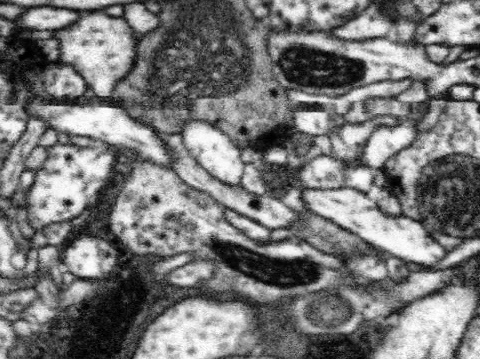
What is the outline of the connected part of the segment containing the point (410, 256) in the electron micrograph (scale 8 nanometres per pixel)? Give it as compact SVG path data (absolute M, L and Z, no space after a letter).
M344 186L326 188L326 190L310 190L303 187L300 189L300 198L309 213L351 231L377 250L387 252L403 261L431 266L437 264L446 255L446 248L443 248L443 245L439 244L439 241L436 241L418 220L411 217L395 218L383 215L375 201L361 191Z

